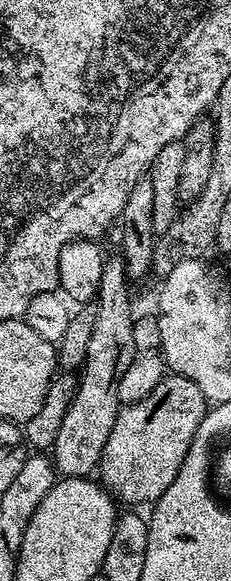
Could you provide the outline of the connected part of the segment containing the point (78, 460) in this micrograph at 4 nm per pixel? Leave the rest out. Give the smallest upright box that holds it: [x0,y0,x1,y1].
[51,254,139,477]

